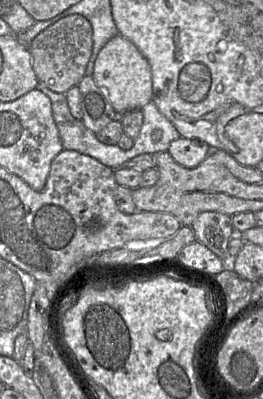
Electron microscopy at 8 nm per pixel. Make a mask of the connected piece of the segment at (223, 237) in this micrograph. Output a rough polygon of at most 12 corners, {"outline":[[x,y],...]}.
{"outline":[[205,211],[190,227],[220,259],[234,236],[231,216]]}

